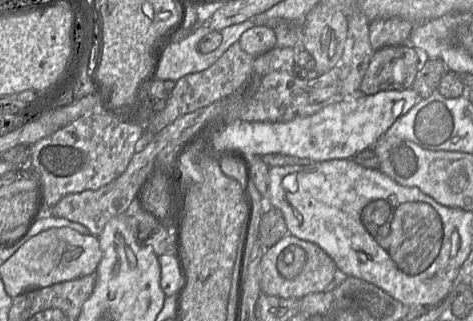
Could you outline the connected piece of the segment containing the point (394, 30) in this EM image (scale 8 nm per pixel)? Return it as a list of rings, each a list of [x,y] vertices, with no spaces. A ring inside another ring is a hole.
[[[402,18],[376,19],[369,22],[369,38],[373,50],[405,45],[416,24]]]

